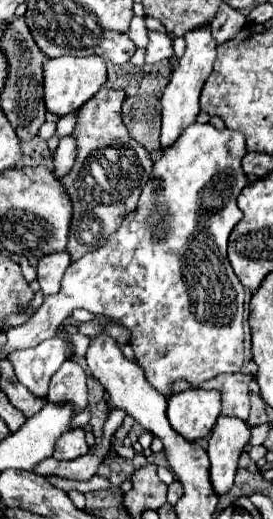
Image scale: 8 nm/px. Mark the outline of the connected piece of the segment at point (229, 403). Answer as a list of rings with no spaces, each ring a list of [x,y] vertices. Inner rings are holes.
[[[230,373],[230,375],[218,375],[206,383],[202,383],[202,389],[218,389],[222,393],[222,415],[232,415],[238,419],[248,419],[250,411],[250,383],[254,381],[254,375],[250,373]]]

